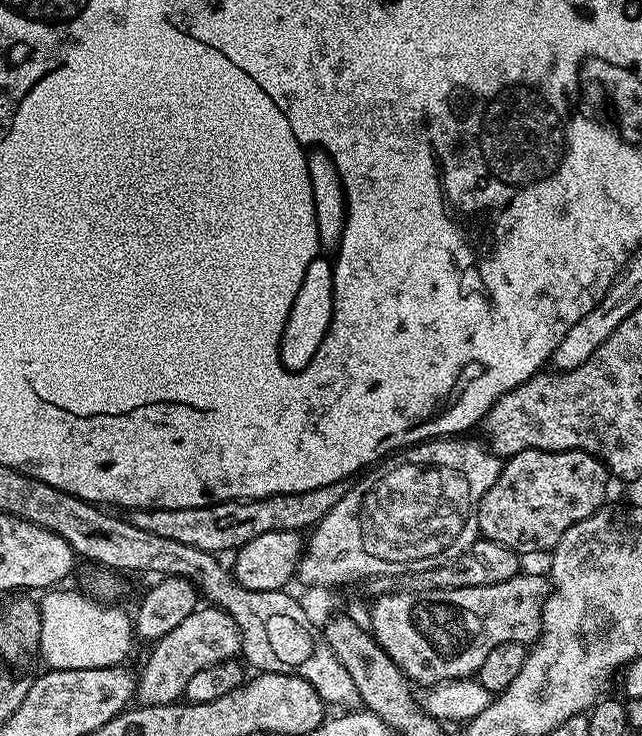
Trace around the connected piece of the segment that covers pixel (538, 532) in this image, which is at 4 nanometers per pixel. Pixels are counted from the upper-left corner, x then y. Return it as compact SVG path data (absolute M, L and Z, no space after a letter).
M522 450L518 454L507 457L503 461L498 482L486 490L482 502L478 506L478 526L480 536L485 540L493 540L518 554L524 552L551 553L556 543L582 518L590 518L600 508L605 507L608 496L608 480L610 473L603 460L591 456L589 452L566 450L565 452L547 452L546 450Z

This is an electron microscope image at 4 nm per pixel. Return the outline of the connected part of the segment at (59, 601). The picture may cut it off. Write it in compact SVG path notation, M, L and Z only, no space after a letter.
M48 590L43 593L44 597L39 597L40 605L40 646L39 655L44 655L44 660L49 669L57 668L58 670L94 670L95 668L114 668L125 663L124 659L132 652L132 640L134 641L134 620L131 615L128 616L122 609L116 608L120 606L107 606L105 603L91 598L83 591L80 592L60 592L61 590Z

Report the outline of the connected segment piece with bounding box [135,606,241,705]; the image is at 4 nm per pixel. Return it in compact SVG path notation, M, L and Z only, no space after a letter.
M200 606L190 614L190 618L174 626L170 634L155 641L151 648L152 653L144 669L138 672L135 699L141 705L174 704L184 696L186 682L190 682L198 670L213 668L215 664L223 664L241 655L240 631L234 618L230 618L230 614L223 608Z

